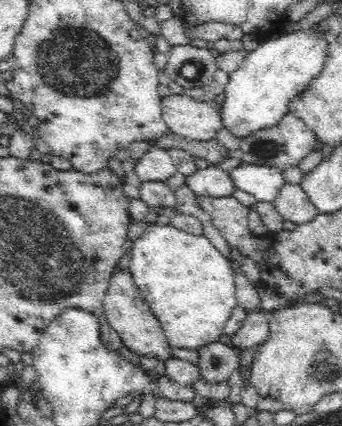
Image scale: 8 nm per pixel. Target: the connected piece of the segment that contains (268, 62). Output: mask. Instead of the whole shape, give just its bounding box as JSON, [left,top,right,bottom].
[219,31,326,140]

